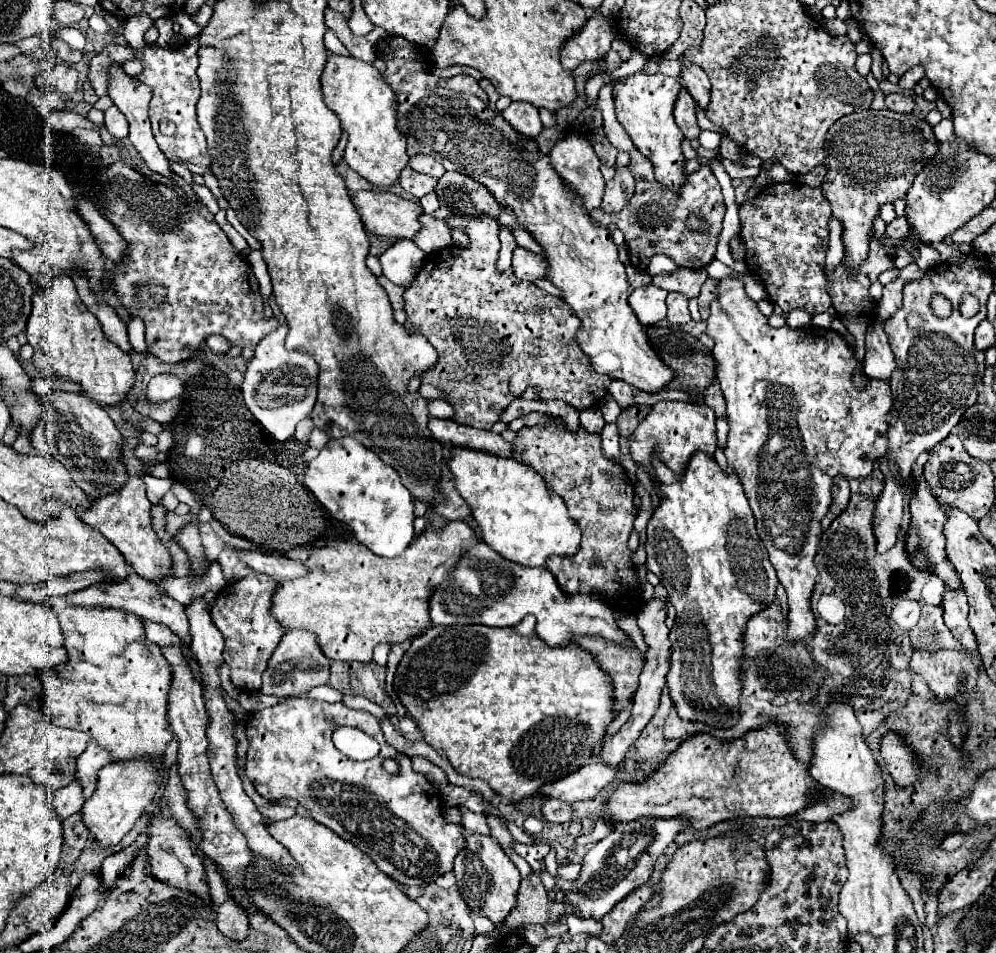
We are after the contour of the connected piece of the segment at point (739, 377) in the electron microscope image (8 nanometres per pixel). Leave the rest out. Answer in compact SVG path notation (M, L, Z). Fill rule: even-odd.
M723 277L719 279L717 285L717 299L711 301L711 317L707 319L707 335L711 335L715 339L715 347L713 347L713 355L717 359L717 379L723 391L723 397L727 401L727 419L729 419L729 439L727 439L727 447L725 447L725 457L729 463L727 473L735 473L745 489L745 495L749 499L749 505L753 509L755 515L755 523L757 523L757 531L761 537L761 543L765 545L767 553L773 555L769 557L771 565L777 571L779 583L785 587L787 599L789 599L789 613L787 613L787 621L789 621L789 631L787 631L787 641L791 643L799 643L805 637L809 637L815 631L815 617L809 605L813 587L817 583L817 565L815 565L815 555L819 549L819 539L821 539L821 519L825 517L825 513L829 511L831 503L833 503L833 481L835 477L845 477L845 479L863 479L867 475L871 475L875 463L879 463L885 453L887 453L887 413L893 405L891 399L891 389L889 383L885 381L869 381L869 385L865 389L853 389L853 369L857 367L857 359L855 359L855 351L851 347L847 347L847 343L843 341L843 337L839 333L835 333L833 329L821 329L821 327L799 327L799 329L791 329L791 327L781 327L781 329L773 329L771 325L767 325L767 317L757 309L755 301L751 301L743 289L743 281L739 277Z

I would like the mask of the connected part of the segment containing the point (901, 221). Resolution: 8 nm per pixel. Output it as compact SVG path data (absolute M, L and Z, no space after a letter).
M897 217L893 223L889 223L887 225L887 235L891 237L891 239L901 239L901 237L905 237L907 235L907 219L905 217Z

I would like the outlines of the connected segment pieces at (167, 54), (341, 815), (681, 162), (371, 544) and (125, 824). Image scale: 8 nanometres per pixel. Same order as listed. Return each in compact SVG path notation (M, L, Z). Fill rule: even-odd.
M193 37L175 49L145 45L141 51L135 51L133 59L143 61L143 71L137 75L137 81L141 81L153 89L153 99L149 105L149 119L153 123L155 141L159 143L161 151L167 155L169 161L175 161L175 163L187 161L187 163L209 167L211 157L207 151L205 135L201 133L201 127L197 125L197 115L195 115L195 105L197 105L197 97L199 97L199 81L197 81L197 73L195 73L197 65L199 65L197 49L199 49L199 39ZM161 119L169 119L177 125L177 131L173 137L165 137L159 131Z
M289 697L285 701L279 701L275 707L255 711L247 719L247 739L249 739L249 751L247 751L245 773L261 797L297 799L299 805L309 809L309 815L317 823L329 827L341 839L357 845L377 863L377 867L385 875L389 875L401 885L429 885L447 871L453 871L453 859L465 847L463 825L447 823L443 819L439 791L429 783L425 775L415 773L411 769L411 759L407 755L387 745L387 741L383 739L383 731L371 713L349 709L343 703L323 703L307 697L293 697L293 699ZM335 727L361 729L363 733L379 741L381 753L369 761L353 761L345 757L341 751L335 749L331 739ZM387 757L395 759L401 765L401 771L397 775L391 775L383 769L383 761ZM321 779L333 779L343 783L315 783Z
M635 73L627 77L625 83L617 81L613 91L615 91L617 119L629 133L635 147L653 163L655 179L661 185L669 187L671 191L679 193L681 185L685 185L685 175L687 175L685 157L681 151L683 133L673 119L673 107L681 91L681 77L667 77L661 73L655 75Z
M341 437L337 441L329 441L319 451L319 455L307 465L305 487L315 495L315 499L323 505L323 509L333 519L347 523L353 529L357 541L369 547L373 553L381 557L397 557L413 541L413 521L415 521L413 499L409 497L407 489L401 485L401 479L397 477L397 473L393 473L389 465L385 465L373 451L365 449L353 437Z
M127 761L127 763L109 763L101 769L95 793L89 801L83 803L81 821L93 835L99 847L117 845L141 817L141 813L151 805L155 793L161 789L167 779L167 771L157 761Z

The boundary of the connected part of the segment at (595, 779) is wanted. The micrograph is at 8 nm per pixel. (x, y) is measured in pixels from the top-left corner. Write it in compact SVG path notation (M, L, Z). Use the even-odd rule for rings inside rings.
M595 761L591 765L577 769L577 773L571 773L569 777L541 785L539 791L545 797L561 799L567 803L587 801L587 799L593 799L603 787L607 787L613 781L615 773L617 769L609 769L607 765L601 765L599 761Z

